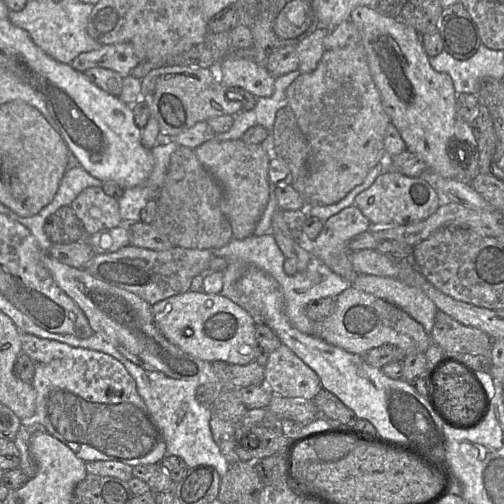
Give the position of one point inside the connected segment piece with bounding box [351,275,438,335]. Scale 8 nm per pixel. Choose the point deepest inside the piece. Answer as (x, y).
(411, 300)

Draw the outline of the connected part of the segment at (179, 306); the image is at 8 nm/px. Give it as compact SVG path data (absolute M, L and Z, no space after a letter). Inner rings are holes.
M187 291L151 306L161 333L185 353L209 363L220 361L246 365L255 361L257 321L246 310L221 294Z

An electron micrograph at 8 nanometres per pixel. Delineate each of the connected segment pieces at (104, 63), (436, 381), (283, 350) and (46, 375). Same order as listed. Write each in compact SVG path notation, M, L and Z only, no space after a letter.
M130 43L102 46L98 50L83 52L69 64L73 69L83 73L87 69L101 67L119 73L123 78L141 62Z
M449 362L433 379L432 396L439 415L454 428L471 428L487 415L490 399L482 386L457 363Z
M285 345L269 354L264 371L264 383L272 395L313 401L323 389L317 374Z
M22 334L22 353L26 354L34 364L35 374L32 386L36 392L36 420L44 427L45 431L68 446L75 455L84 462L116 461L131 467L137 465L158 464L167 455L166 443L151 416L143 399L138 394L136 384L124 366L108 354L89 350L81 347L72 347L66 343L42 339L30 334Z

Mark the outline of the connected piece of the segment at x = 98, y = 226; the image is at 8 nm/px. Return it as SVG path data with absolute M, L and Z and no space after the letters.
M101 187L84 189L69 207L82 222L89 236L122 224L118 201L107 195Z

